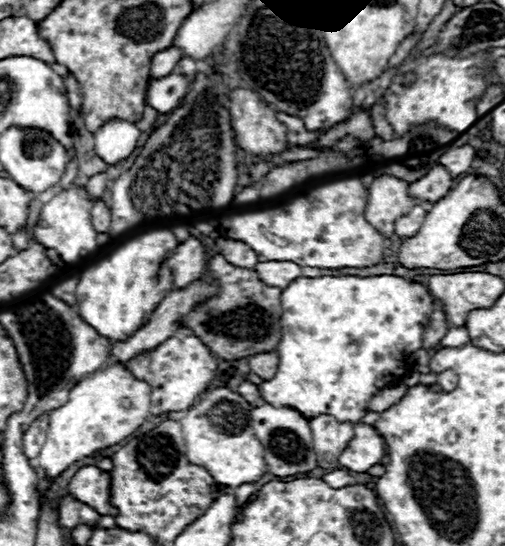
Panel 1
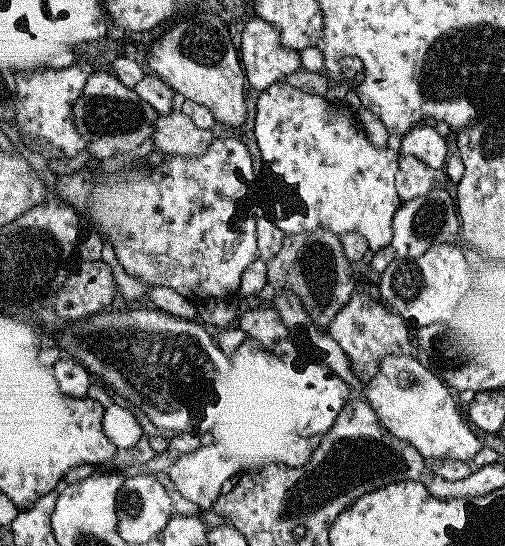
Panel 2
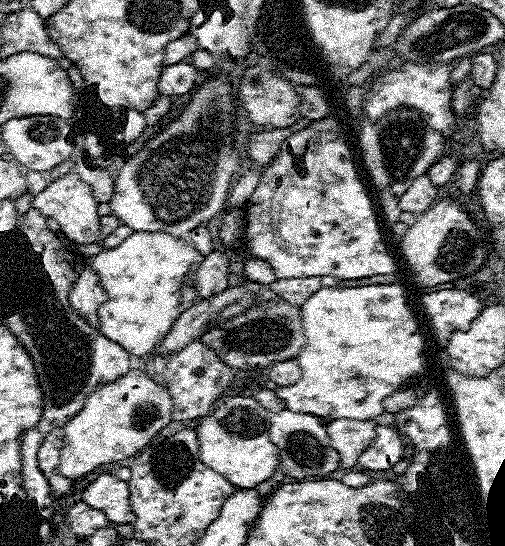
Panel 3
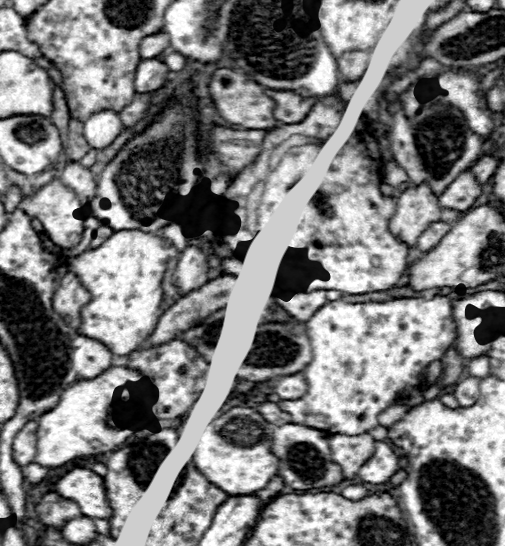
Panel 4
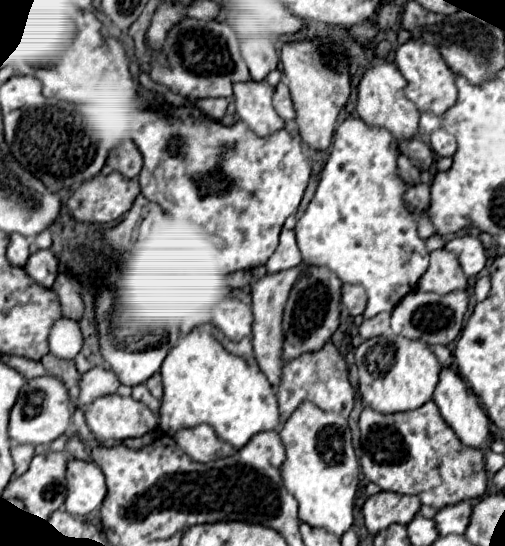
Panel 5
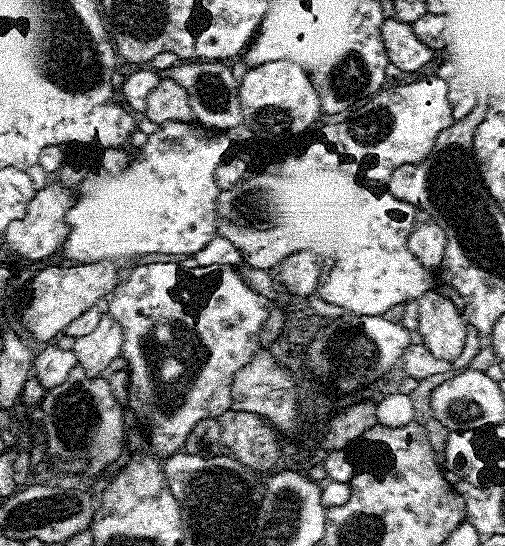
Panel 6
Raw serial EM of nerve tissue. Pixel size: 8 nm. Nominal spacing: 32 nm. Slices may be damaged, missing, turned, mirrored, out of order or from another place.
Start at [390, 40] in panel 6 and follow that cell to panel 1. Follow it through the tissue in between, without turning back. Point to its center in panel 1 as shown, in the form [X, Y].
[91, 486]

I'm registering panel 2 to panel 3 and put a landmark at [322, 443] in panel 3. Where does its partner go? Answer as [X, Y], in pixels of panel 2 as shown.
[421, 204]

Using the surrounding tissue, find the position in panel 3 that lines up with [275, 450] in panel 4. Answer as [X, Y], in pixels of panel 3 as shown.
[276, 439]

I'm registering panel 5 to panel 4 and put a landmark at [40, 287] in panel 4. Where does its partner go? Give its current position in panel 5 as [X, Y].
[174, 466]

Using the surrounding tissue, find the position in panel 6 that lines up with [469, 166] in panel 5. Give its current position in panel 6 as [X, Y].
[60, 126]

